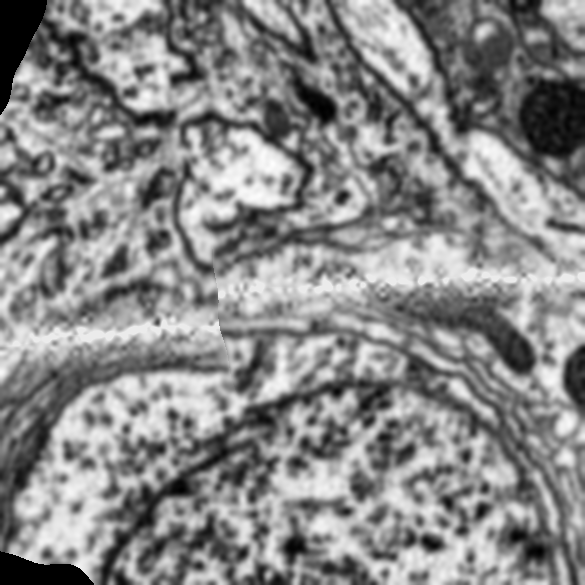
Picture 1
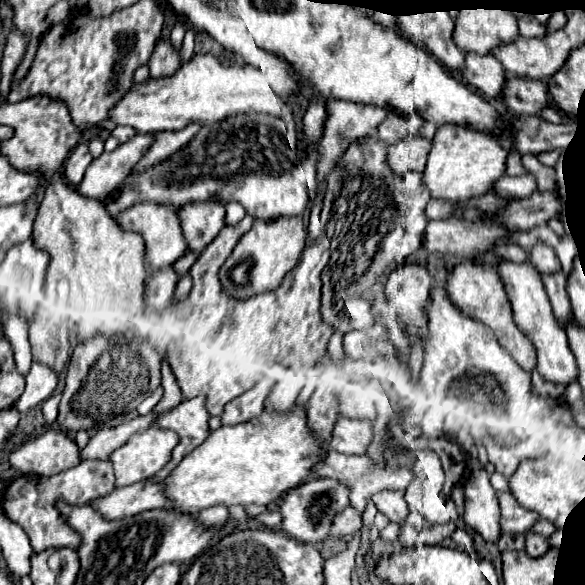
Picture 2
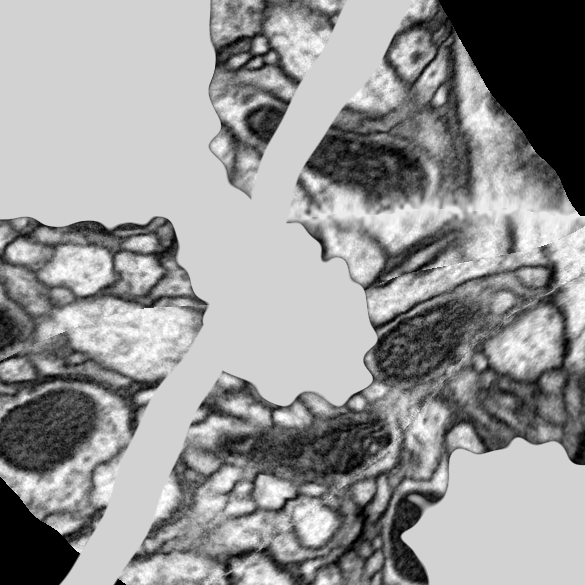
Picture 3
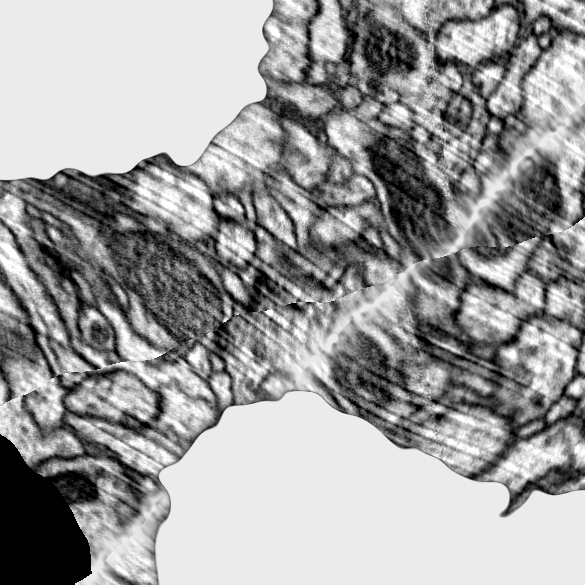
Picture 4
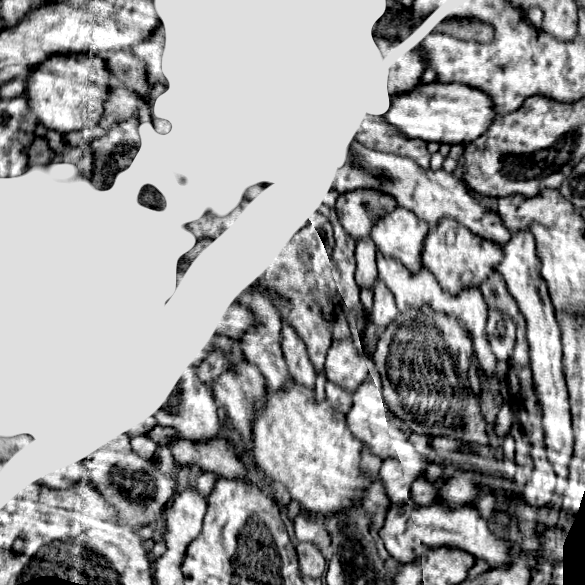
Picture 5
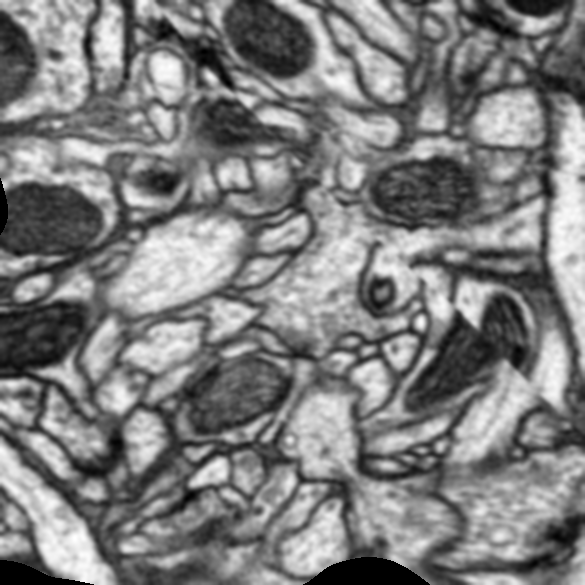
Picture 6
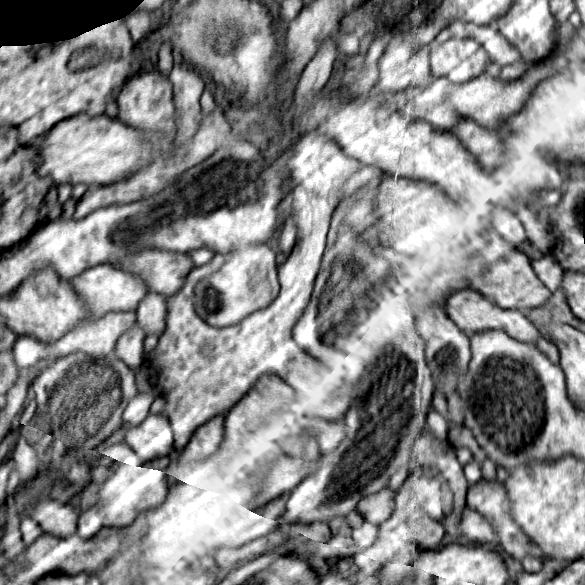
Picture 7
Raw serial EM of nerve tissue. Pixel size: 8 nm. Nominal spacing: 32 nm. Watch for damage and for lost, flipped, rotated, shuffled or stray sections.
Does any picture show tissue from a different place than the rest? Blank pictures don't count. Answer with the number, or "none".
1

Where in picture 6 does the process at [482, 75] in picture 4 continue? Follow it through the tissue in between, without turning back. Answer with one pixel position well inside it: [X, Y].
[147, 5]

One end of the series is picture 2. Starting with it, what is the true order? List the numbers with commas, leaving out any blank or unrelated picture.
2, 6, 3, 7, 5, 4

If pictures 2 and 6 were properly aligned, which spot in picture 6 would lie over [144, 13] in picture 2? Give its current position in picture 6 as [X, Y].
[575, 463]

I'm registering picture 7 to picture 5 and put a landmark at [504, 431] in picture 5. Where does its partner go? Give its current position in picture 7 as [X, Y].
[22, 462]

